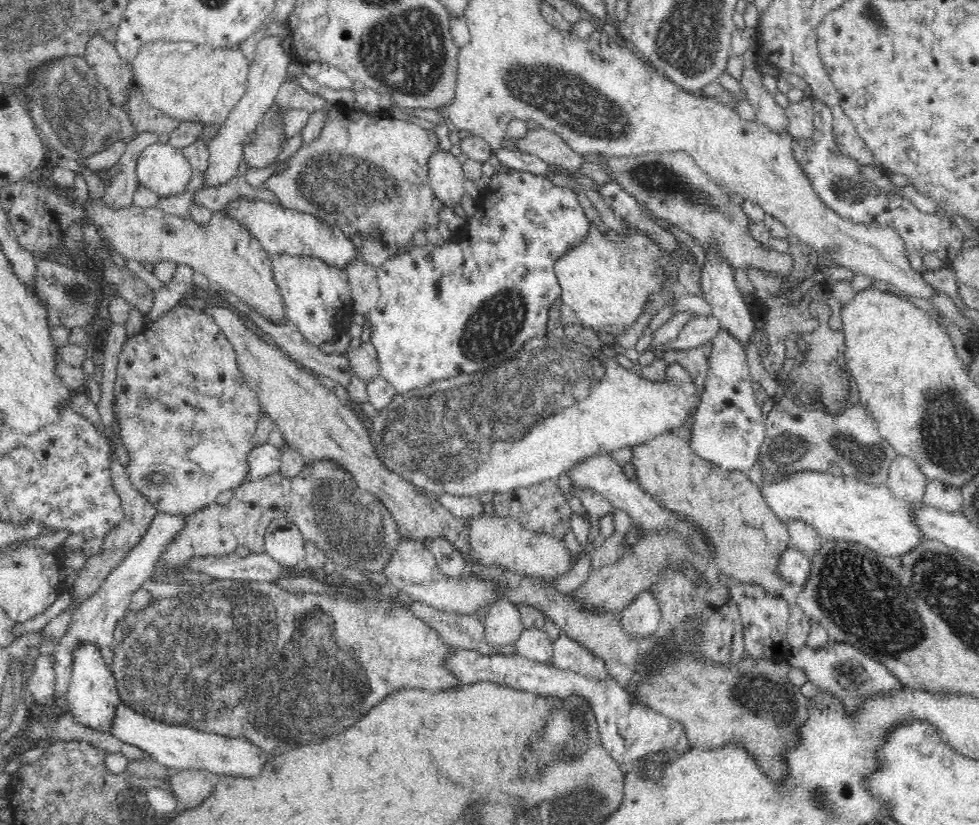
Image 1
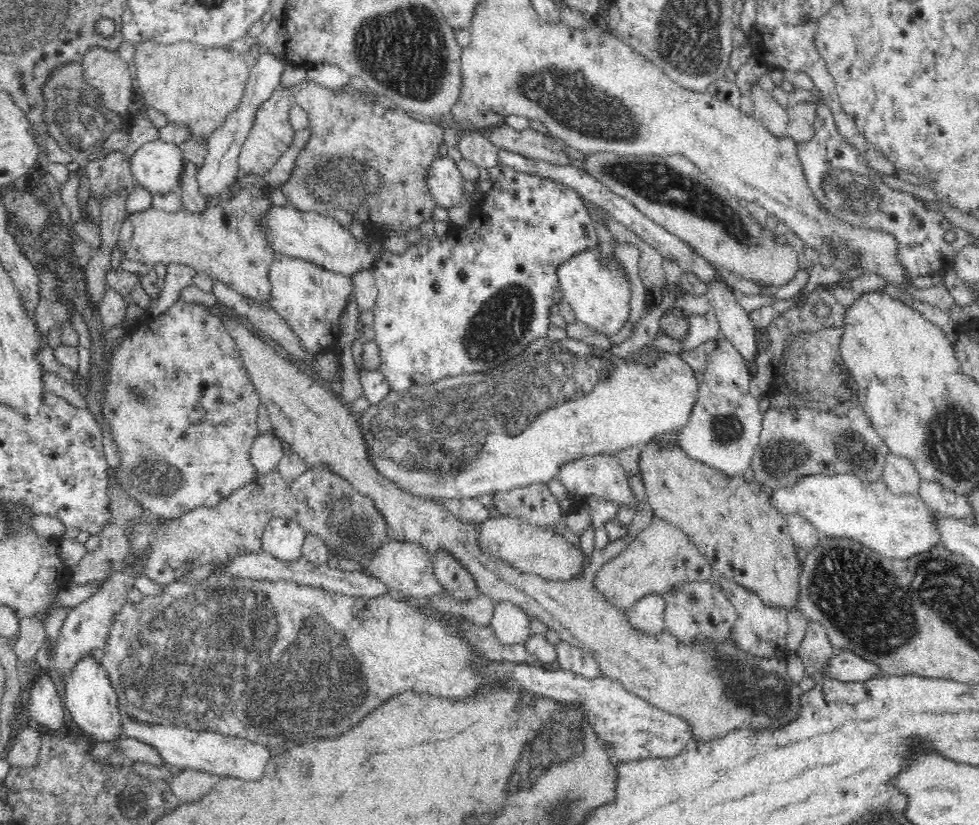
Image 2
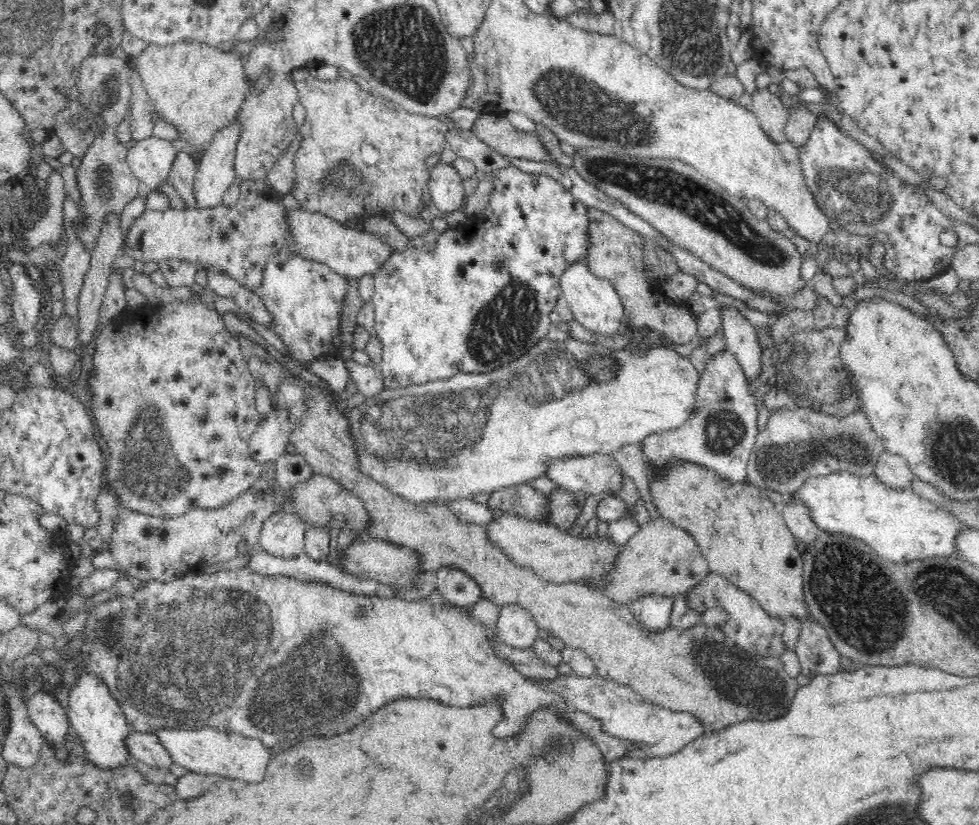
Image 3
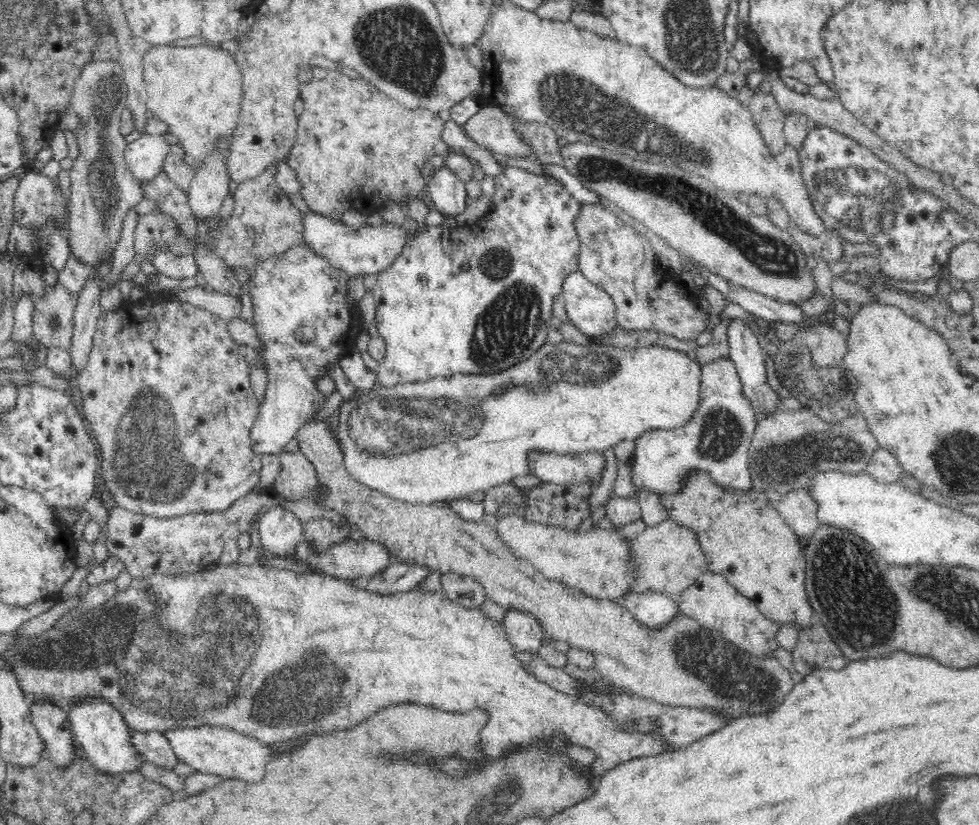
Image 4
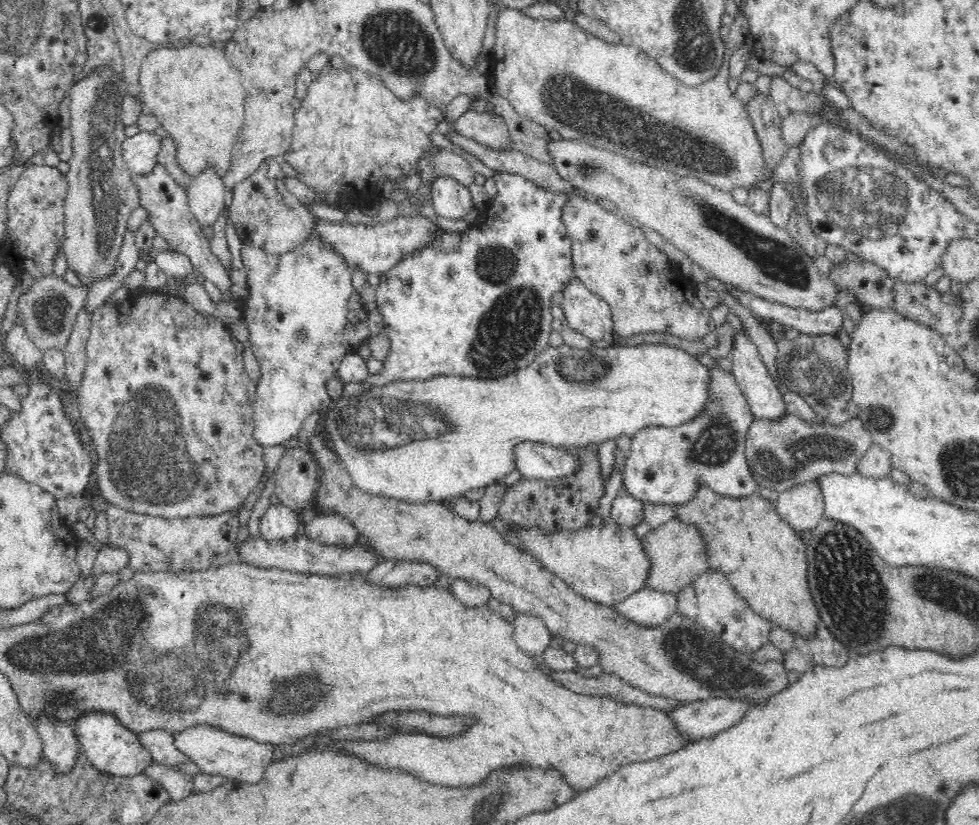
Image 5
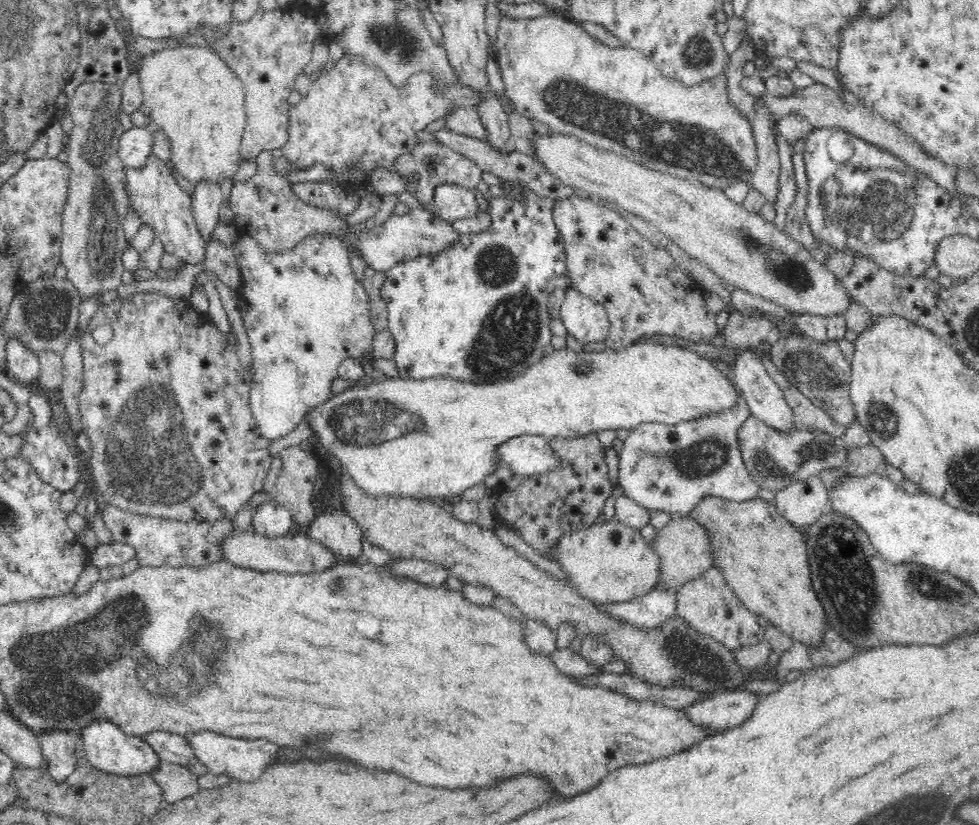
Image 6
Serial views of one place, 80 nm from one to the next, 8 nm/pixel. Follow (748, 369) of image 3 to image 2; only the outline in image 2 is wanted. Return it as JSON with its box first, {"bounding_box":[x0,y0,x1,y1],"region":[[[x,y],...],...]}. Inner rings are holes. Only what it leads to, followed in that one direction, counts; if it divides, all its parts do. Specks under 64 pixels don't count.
{"bounding_box":[704,276,757,362],"region":[[[714,276],[704,284],[711,310],[719,320],[720,334],[738,349],[746,362],[750,362],[757,353],[754,338],[756,328],[749,312],[738,303],[734,291],[720,276]]]}

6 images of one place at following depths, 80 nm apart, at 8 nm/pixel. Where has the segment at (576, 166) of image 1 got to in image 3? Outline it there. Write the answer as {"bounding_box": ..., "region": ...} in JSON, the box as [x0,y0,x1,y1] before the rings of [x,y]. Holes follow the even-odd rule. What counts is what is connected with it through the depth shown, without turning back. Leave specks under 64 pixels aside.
{"bounding_box":[471,115,554,162],"region":[[[504,115],[480,116],[471,130],[482,142],[505,158],[522,158],[536,162],[554,160],[536,132],[516,129]]]}

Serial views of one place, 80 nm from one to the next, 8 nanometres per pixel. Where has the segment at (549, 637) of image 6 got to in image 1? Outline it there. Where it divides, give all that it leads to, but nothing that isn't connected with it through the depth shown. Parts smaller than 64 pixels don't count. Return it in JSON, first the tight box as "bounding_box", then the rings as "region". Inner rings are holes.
{"bounding_box":[482,598,524,647],"region":[[[506,598],[493,602],[482,616],[484,641],[492,647],[512,646],[524,626],[514,603]]]}

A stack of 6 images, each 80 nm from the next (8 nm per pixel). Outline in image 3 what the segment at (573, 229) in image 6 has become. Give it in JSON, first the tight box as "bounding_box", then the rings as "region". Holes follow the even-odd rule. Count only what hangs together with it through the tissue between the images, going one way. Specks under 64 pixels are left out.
{"bounding_box":[587,208,696,344],"region":[[[588,208],[589,224],[589,253],[587,254],[590,270],[602,278],[607,278],[621,296],[624,305],[625,318],[631,328],[648,326],[651,330],[665,335],[674,343],[686,344],[696,335],[696,314],[683,303],[666,303],[664,295],[658,291],[661,284],[656,286],[646,279],[643,266],[643,254],[640,246],[645,240],[636,231],[623,225],[612,215],[597,208]]]}

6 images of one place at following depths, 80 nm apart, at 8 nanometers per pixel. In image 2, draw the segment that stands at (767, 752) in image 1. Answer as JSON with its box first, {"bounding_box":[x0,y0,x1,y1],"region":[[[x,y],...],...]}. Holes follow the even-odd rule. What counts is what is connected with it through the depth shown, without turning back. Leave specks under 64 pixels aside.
{"bounding_box":[220,315,802,741],"region":[[[224,315],[220,321],[224,323],[226,331],[234,339],[236,348],[240,353],[244,370],[248,375],[252,386],[256,387],[261,398],[261,404],[269,412],[273,428],[279,438],[290,445],[290,449],[308,466],[328,467],[332,473],[336,473],[362,495],[369,496],[378,507],[378,511],[384,515],[388,522],[388,534],[392,539],[410,541],[422,545],[432,556],[438,548],[447,550],[455,556],[473,576],[477,589],[481,594],[488,596],[494,602],[510,601],[517,604],[527,615],[536,616],[552,630],[558,632],[561,640],[569,642],[572,646],[578,646],[585,650],[599,664],[603,676],[620,681],[628,692],[638,695],[642,700],[652,706],[672,715],[684,719],[692,729],[692,740],[713,741],[724,738],[736,729],[754,729],[755,732],[762,732],[764,729],[777,729],[795,721],[799,718],[801,711],[802,690],[798,684],[788,677],[788,668],[785,660],[775,661],[760,658],[748,654],[738,645],[686,645],[680,642],[673,634],[665,631],[659,632],[638,632],[632,629],[628,623],[625,610],[618,608],[606,601],[596,591],[594,578],[600,566],[616,558],[624,552],[634,539],[644,530],[645,526],[653,520],[654,513],[647,502],[646,492],[639,475],[628,475],[628,481],[634,495],[639,500],[640,512],[637,512],[630,527],[626,532],[603,549],[594,549],[592,565],[586,567],[584,575],[577,581],[553,581],[542,579],[534,573],[525,573],[517,568],[488,555],[480,545],[476,544],[478,528],[474,524],[461,522],[451,513],[448,513],[442,502],[414,496],[410,492],[400,489],[394,481],[384,477],[376,471],[369,459],[370,442],[360,429],[359,416],[350,413],[344,407],[344,403],[326,386],[318,384],[298,369],[298,363],[289,362],[284,356],[278,353],[274,347],[265,344],[259,337],[256,337],[252,328],[242,319]]]}

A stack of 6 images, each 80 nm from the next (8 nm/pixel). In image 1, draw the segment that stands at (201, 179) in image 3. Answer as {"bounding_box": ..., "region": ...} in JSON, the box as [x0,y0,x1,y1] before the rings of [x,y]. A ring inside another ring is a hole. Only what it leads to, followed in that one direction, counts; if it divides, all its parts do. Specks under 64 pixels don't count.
{"bounding_box":[205,36,292,186],"region":[[[264,36],[258,42],[252,64],[249,66],[247,89],[244,96],[238,101],[236,107],[225,121],[218,127],[217,135],[212,138],[207,149],[209,150],[209,165],[206,169],[205,182],[210,186],[218,186],[228,182],[232,176],[243,170],[242,142],[248,132],[255,130],[262,122],[265,114],[275,105],[274,98],[278,88],[285,81],[288,64],[292,58],[285,54],[280,36]]]}

